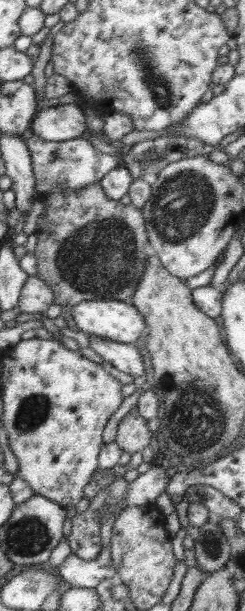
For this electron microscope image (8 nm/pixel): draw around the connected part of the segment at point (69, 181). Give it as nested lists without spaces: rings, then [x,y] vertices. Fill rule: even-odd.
[[[27,134],[26,142],[34,170],[36,182],[34,188],[40,197],[50,194],[54,188],[62,188],[62,192],[80,190],[86,184],[100,181],[105,174],[121,164],[121,153],[111,156],[111,154],[96,151],[87,137],[55,142],[42,139],[37,134]]]

